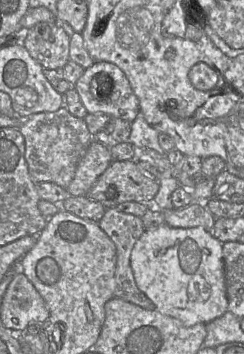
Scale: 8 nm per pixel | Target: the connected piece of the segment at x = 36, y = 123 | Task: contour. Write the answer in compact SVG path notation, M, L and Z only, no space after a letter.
M65 106L54 112L42 112L21 120L19 131L25 141L25 160L35 183L50 182L67 189L77 165L93 141L82 118L73 116Z

